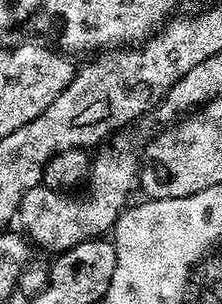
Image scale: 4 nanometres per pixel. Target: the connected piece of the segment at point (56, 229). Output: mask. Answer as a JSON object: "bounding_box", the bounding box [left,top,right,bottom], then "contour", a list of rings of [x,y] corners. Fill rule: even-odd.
{"bounding_box":[17,130,141,254],"contour":[[[120,130],[98,145],[91,161],[91,175],[76,200],[66,191],[42,186],[29,190],[21,198],[17,224],[36,249],[44,248],[50,254],[63,253],[86,240],[106,237],[114,229],[117,218],[132,203],[131,195],[139,188],[141,144],[129,133]]]}

